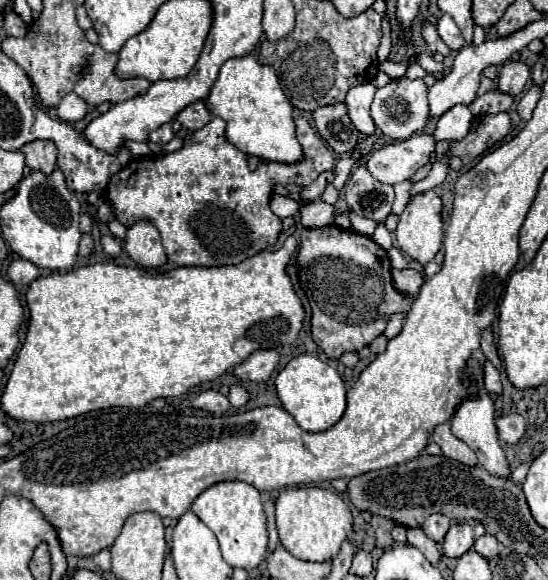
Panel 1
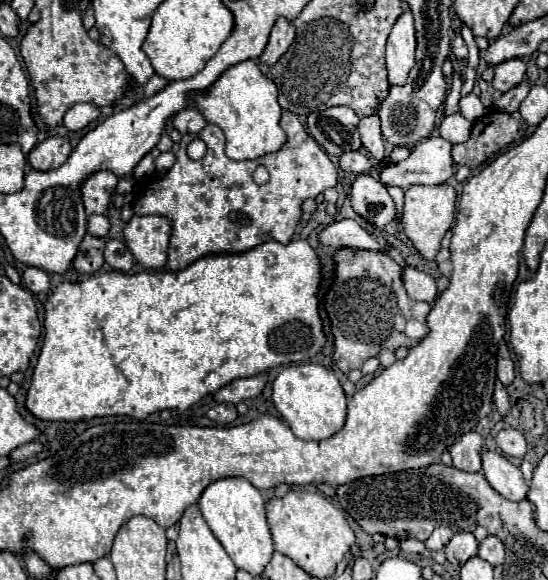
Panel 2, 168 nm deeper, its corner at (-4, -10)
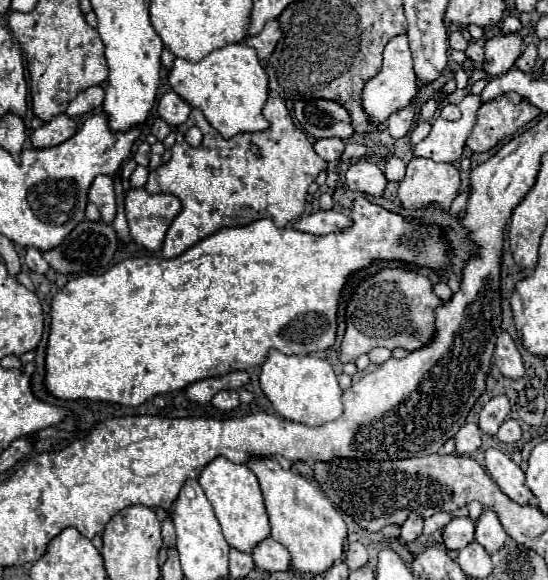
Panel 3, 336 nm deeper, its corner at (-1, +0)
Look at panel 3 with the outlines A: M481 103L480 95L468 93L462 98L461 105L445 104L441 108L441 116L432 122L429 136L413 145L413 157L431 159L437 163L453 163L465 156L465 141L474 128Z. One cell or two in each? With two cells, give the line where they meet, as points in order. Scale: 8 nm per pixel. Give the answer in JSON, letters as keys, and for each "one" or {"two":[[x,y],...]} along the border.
{"A":{"two":[[461,105],[461,115],[458,119],[447,120],[439,117]]}}

